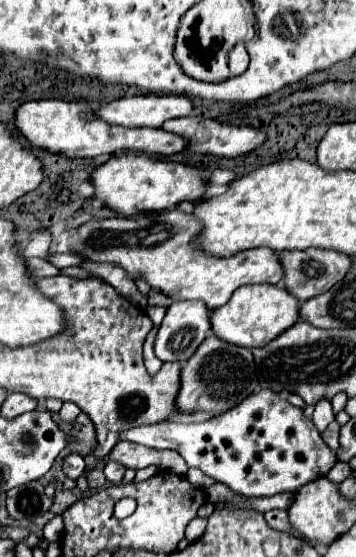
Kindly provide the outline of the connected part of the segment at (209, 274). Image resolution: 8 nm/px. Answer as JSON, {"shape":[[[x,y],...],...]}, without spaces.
{"shape":[[[179,210],[137,214],[131,218],[103,218],[89,220],[69,234],[55,238],[51,254],[73,252],[83,260],[115,262],[125,268],[135,280],[145,280],[153,290],[169,296],[171,300],[201,300],[209,310],[229,302],[231,294],[243,284],[279,284],[283,268],[279,256],[271,248],[243,250],[229,258],[215,258],[191,246],[191,238],[199,232],[199,222],[191,214]]]}

